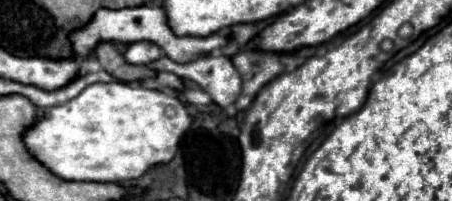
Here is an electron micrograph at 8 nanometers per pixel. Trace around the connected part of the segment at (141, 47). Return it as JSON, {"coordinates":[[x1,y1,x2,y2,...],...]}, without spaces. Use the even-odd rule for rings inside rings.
{"coordinates":[[135,42,129,44,123,52,123,58,129,64,149,64,161,56,161,48,153,42]]}

